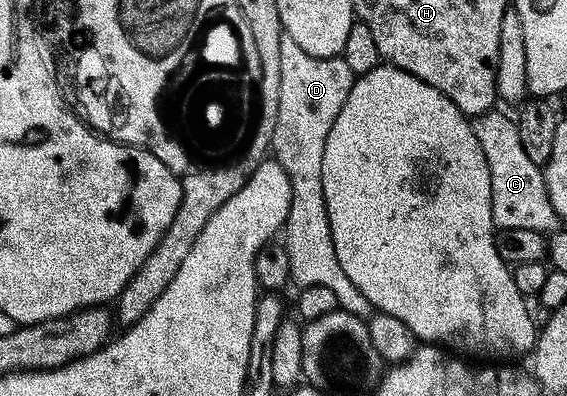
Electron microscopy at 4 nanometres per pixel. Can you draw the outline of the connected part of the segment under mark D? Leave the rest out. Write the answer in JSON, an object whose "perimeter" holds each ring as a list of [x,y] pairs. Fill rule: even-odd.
{"perimeter":[[[290,36],[280,38],[280,110],[276,114],[276,130],[272,134],[270,146],[273,159],[284,166],[288,180],[292,182],[292,202],[284,225],[284,243],[288,250],[290,265],[292,265],[291,281],[295,285],[298,283],[299,289],[308,286],[328,286],[328,290],[336,293],[336,302],[341,311],[366,318],[372,312],[368,298],[364,298],[364,294],[356,290],[356,285],[349,280],[348,274],[344,274],[340,266],[340,258],[336,258],[336,246],[332,242],[332,230],[324,202],[324,178],[322,177],[324,140],[328,138],[328,130],[332,130],[332,122],[336,122],[336,114],[340,114],[340,106],[344,106],[355,79],[354,71],[350,69],[348,62],[344,62],[338,56],[312,57]]]}

